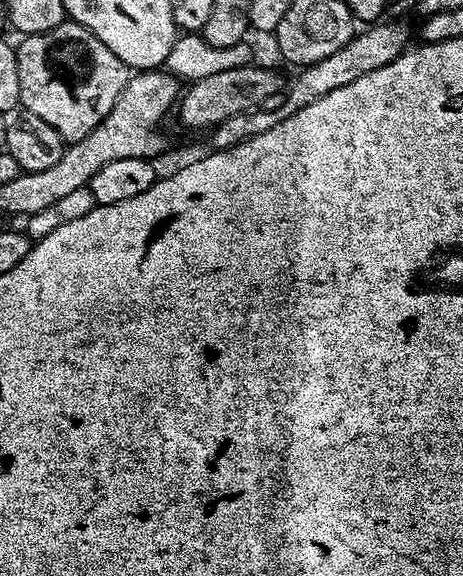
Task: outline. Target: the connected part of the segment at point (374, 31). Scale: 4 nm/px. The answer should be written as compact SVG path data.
M384 20L372 25L360 33L355 33L353 38L342 46L341 50L336 50L330 57L322 59L320 62L305 65L301 72L292 82L289 83L286 93L286 101L281 106L280 112L284 112L286 118L291 114L296 114L302 110L302 106L308 106L318 98L324 97L330 90L336 90L341 86L349 85L363 74L368 74L372 70L381 69L388 65L394 58L401 55L409 45L408 30L400 24L398 20Z

